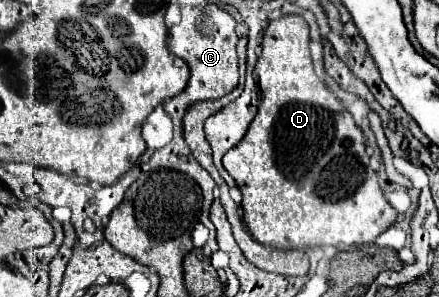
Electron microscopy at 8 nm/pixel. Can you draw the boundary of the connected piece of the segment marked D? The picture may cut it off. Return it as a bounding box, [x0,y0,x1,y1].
[223,16,397,250]

